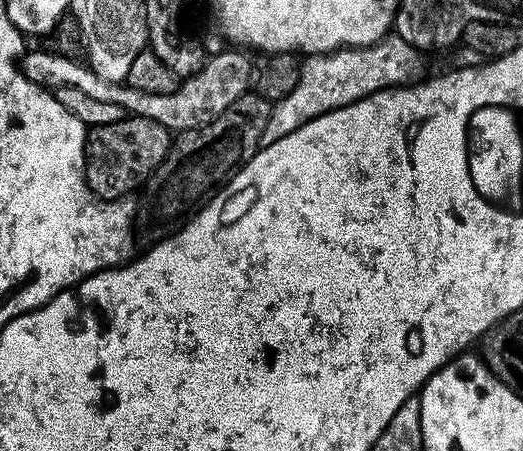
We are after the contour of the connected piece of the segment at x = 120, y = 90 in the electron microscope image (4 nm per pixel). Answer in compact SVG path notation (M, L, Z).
M230 49L215 56L213 54L202 65L200 72L182 80L176 88L168 93L143 92L125 83L102 79L95 75L93 69L85 66L74 58L47 51L28 51L21 63L27 79L34 85L57 88L59 86L78 87L87 95L105 103L115 103L132 116L155 119L175 133L182 133L191 129L205 126L212 119L217 118L231 105L247 93L255 81L255 69L247 63L243 54L237 49Z

